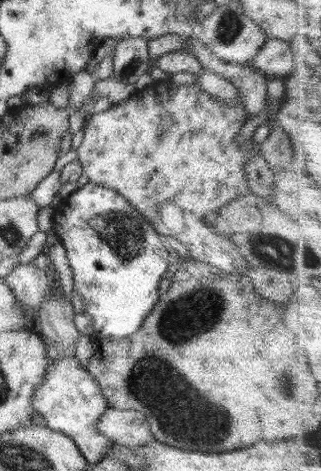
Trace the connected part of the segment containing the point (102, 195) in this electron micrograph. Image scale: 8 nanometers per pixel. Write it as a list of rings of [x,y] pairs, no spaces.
[[[93,182],[62,198],[49,215],[54,221],[52,229],[66,249],[74,275],[74,289],[87,304],[86,313],[93,319],[95,333],[109,340],[123,340],[137,332],[149,309],[157,303],[159,281],[168,271],[168,246],[162,242],[162,235],[120,193]]]

